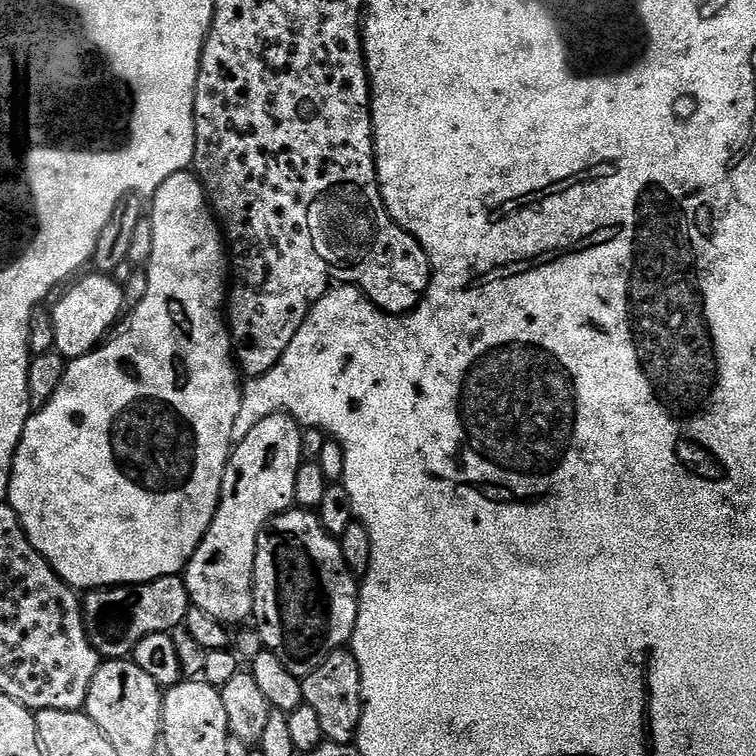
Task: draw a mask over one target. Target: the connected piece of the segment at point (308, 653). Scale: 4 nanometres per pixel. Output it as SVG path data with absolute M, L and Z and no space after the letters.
M289 510L281 512L279 516L275 516L270 520L264 529L258 534L258 542L256 543L256 553L254 554L254 570L252 571L252 615L251 619L256 620L254 631L260 635L260 643L269 652L273 652L278 659L286 666L286 670L290 670L290 674L301 678L309 676L314 670L318 670L318 666L322 666L322 662L326 662L326 658L331 652L341 651L351 641L352 631L356 625L358 618L358 606L360 605L360 589L358 587L357 577L352 575L351 570L346 566L346 558L342 558L342 550L337 537L331 536L320 525L319 515L312 510Z

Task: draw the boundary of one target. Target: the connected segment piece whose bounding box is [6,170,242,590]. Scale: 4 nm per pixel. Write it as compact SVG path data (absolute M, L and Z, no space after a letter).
M185 170L166 178L155 196L151 197L150 204L154 250L146 265L149 278L146 296L132 311L128 329L121 336L113 335L107 342L101 343L95 350L78 357L65 367L62 382L58 382L58 390L54 390L54 398L50 398L46 406L35 409L22 430L8 483L7 503L15 510L32 548L44 556L48 565L59 574L65 584L76 590L145 584L163 576L179 576L187 569L189 560L196 553L196 548L208 532L216 513L222 478L234 447L234 418L240 416L242 376L232 350L232 334L226 319L226 244L222 239L222 229L217 217L208 203L204 186L191 171Z

